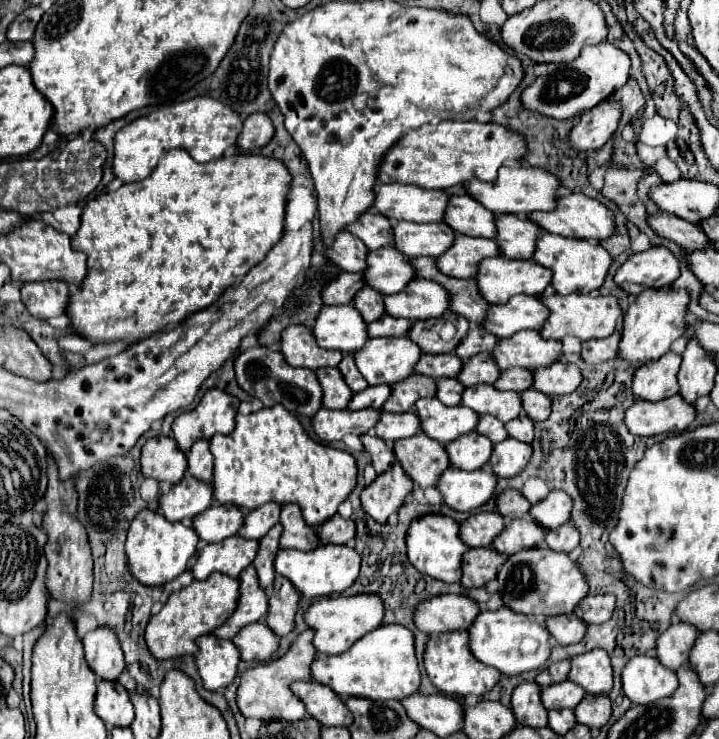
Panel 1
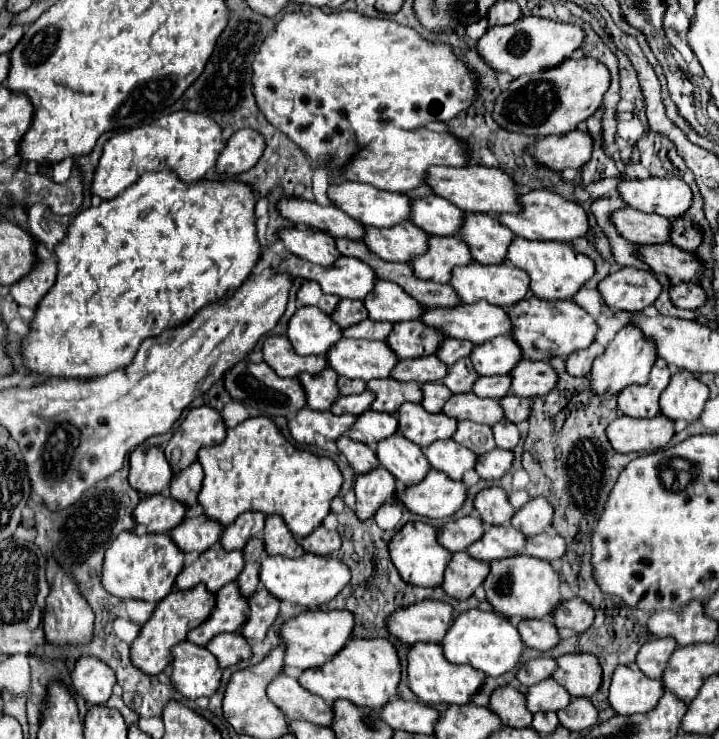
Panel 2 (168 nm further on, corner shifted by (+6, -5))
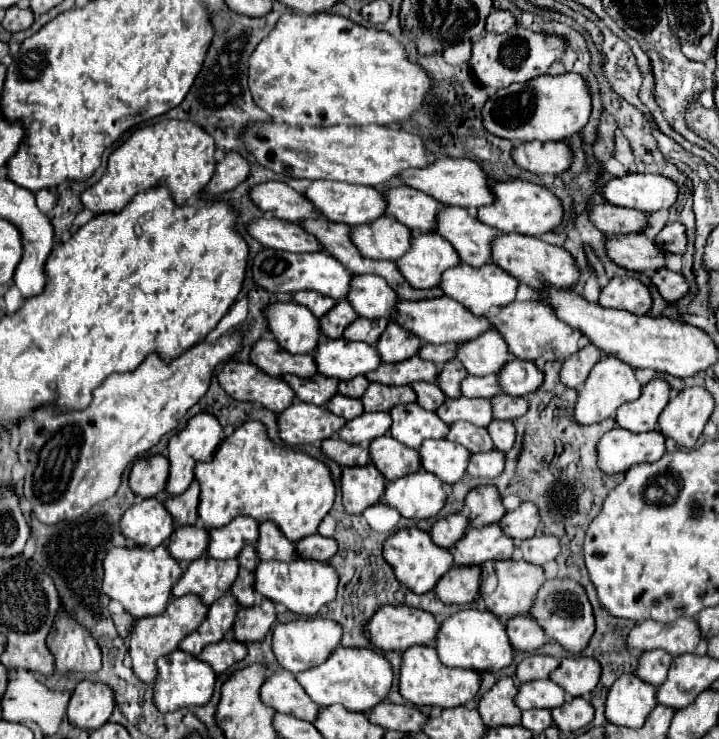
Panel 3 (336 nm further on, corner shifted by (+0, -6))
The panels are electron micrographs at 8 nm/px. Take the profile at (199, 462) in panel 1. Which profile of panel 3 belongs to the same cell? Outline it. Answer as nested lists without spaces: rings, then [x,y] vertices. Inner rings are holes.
[[[194,480],[186,492],[166,498],[166,510],[174,514],[176,524],[196,524],[198,502],[200,502],[200,484],[198,480]]]

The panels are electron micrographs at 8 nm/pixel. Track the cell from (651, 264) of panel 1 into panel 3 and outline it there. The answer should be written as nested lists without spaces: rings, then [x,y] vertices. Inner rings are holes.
[[[618,276],[608,282],[608,286],[602,290],[600,306],[604,308],[616,308],[616,310],[628,310],[636,316],[644,316],[652,310],[652,294],[650,288],[632,276]]]

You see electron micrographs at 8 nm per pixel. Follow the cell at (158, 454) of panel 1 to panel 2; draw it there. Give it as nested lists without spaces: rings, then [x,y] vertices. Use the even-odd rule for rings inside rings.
[[[136,447],[130,453],[128,483],[144,495],[164,493],[170,485],[172,469],[160,447]]]

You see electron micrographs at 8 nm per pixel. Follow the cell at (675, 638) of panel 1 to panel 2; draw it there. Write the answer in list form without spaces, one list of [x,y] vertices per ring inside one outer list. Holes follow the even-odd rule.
[[[652,639],[644,643],[642,649],[638,651],[636,665],[646,677],[660,679],[674,649],[676,649],[676,643],[672,639]]]

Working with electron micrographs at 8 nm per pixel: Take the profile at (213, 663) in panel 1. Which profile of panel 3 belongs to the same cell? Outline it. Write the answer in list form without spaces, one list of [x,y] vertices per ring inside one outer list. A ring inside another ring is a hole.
[[[176,650],[172,654],[158,658],[156,666],[158,666],[158,678],[154,688],[154,704],[158,706],[160,712],[174,712],[182,706],[202,706],[212,698],[216,674],[204,660],[198,660],[188,652]]]

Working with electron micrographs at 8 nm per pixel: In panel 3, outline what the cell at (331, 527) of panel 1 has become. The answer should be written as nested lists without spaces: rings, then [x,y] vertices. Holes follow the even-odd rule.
[[[320,534],[306,536],[304,540],[300,540],[296,544],[296,552],[302,558],[312,558],[312,560],[318,560],[318,562],[328,562],[334,556],[336,550],[338,550],[336,540],[320,536]]]

